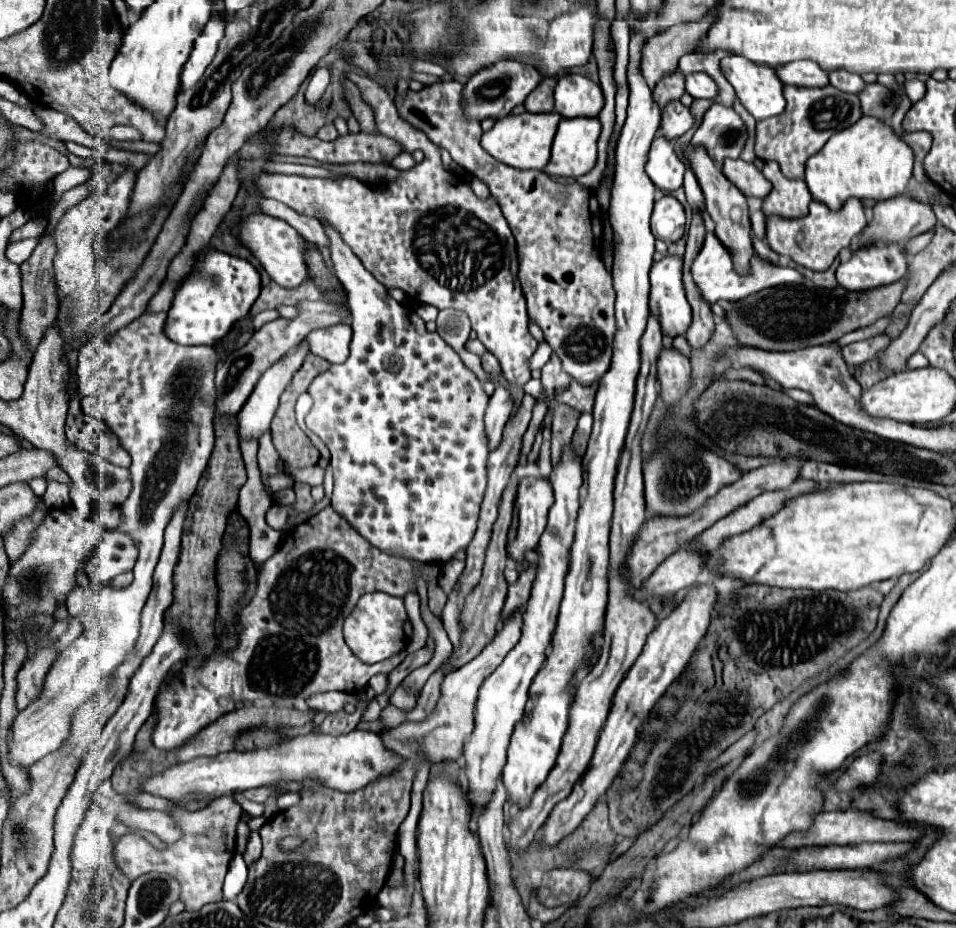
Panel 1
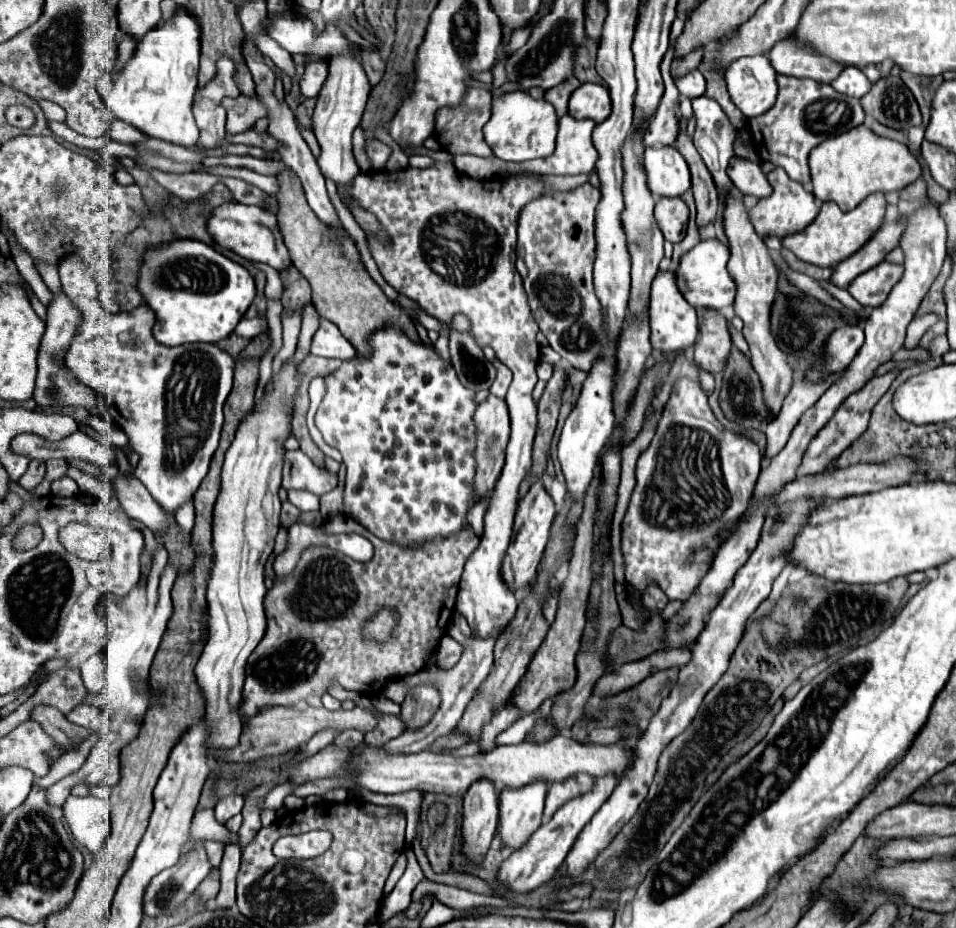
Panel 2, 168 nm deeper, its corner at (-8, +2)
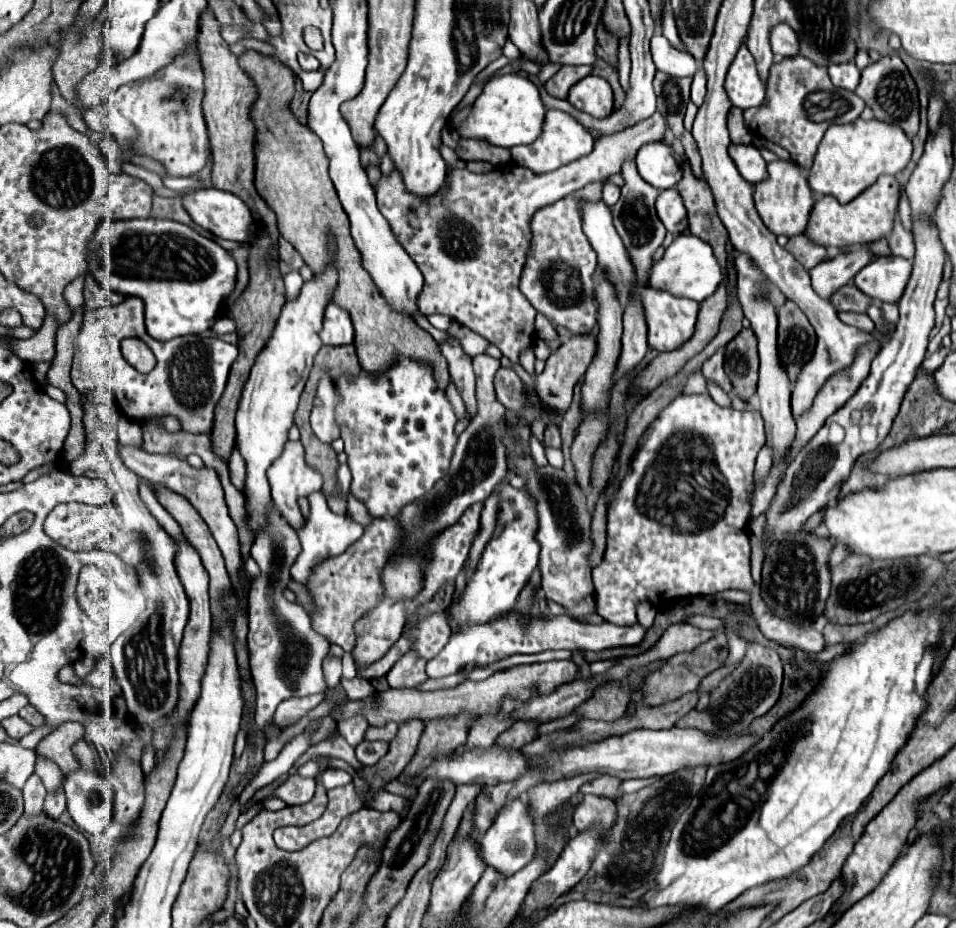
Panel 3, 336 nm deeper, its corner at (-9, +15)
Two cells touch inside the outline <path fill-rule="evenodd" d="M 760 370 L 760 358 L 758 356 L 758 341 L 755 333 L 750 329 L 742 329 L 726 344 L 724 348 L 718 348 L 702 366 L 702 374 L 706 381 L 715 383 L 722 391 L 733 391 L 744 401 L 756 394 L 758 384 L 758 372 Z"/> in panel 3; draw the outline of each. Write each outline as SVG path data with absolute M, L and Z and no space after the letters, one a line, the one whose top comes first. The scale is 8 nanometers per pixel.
M742 329L724 347L724 370L732 384L732 391L744 401L756 394L760 358L758 356L758 341L755 333L750 329Z
M718 348L717 352L703 363L702 374L706 381L715 383L725 393L732 391L731 381L724 370L724 348Z

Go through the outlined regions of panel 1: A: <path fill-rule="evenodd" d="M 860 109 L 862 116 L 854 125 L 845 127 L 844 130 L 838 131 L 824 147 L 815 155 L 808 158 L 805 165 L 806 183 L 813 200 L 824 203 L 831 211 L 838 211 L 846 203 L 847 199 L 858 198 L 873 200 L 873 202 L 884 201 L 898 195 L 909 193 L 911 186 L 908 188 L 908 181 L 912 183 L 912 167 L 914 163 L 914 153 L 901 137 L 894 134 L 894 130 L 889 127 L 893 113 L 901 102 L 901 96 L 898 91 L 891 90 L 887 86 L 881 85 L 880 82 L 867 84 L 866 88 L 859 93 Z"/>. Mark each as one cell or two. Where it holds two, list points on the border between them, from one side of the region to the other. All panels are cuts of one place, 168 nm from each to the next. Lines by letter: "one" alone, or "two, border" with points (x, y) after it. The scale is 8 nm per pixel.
A: two, border (863, 116), (869, 115), (888, 124)

